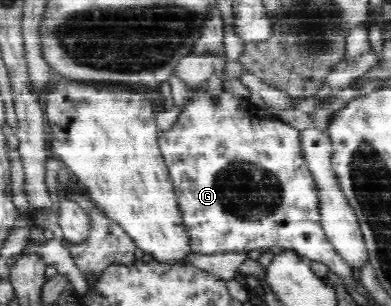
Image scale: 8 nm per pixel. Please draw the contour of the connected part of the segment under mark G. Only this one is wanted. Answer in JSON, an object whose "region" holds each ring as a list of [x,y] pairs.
{"region":[[[203,90],[194,91],[194,99],[184,106],[183,112],[178,116],[177,122],[171,128],[162,131],[159,144],[168,163],[168,171],[171,173],[175,187],[177,200],[179,201],[185,226],[189,229],[192,238],[192,249],[195,253],[215,254],[218,252],[243,252],[255,249],[270,249],[273,245],[278,245],[285,250],[294,251],[302,255],[306,260],[311,262],[325,263],[332,272],[340,275],[345,280],[350,281],[351,286],[355,283],[351,281],[353,271],[339,257],[339,253],[333,249],[332,244],[328,241],[324,228],[320,221],[320,186],[309,168],[306,156],[304,155],[304,142],[302,141],[302,132],[291,127],[270,112],[259,109],[255,105],[249,104],[247,99],[233,95],[221,94],[218,99],[205,94]]]}

